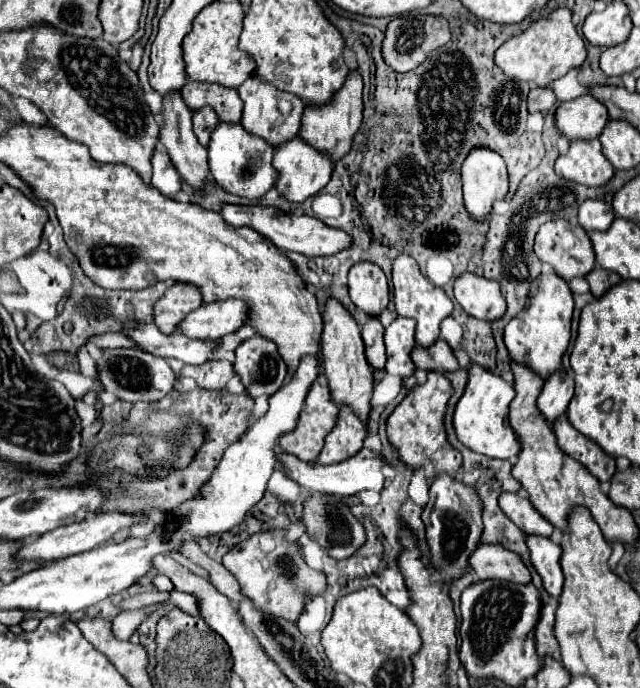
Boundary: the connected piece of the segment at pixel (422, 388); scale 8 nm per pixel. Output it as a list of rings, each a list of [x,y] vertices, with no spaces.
[[[429,371],[427,381],[423,385],[415,385],[387,419],[387,435],[393,447],[399,451],[401,461],[405,461],[411,469],[425,469],[427,479],[435,479],[441,473],[457,475],[461,467],[461,455],[447,441],[443,423],[451,391],[451,381],[443,373]]]

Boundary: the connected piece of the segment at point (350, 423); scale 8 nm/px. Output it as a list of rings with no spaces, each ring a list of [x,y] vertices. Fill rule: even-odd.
[[[341,407],[335,429],[325,437],[325,447],[321,449],[317,465],[333,465],[349,459],[351,455],[361,451],[365,437],[367,427],[349,407]]]

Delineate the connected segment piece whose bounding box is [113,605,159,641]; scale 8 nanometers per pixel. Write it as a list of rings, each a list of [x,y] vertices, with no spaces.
[[[153,605],[153,607],[147,607],[147,609],[139,609],[139,611],[121,611],[113,619],[115,637],[127,641],[131,637],[131,633],[137,629],[137,625],[141,625],[147,619],[147,615],[151,615],[155,609],[159,609],[159,605]]]

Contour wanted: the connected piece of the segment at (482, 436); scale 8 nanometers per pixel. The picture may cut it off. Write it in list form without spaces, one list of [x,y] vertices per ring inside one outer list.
[[[471,365],[467,389],[457,403],[455,417],[453,417],[459,441],[475,453],[513,461],[521,451],[519,437],[515,435],[513,427],[509,425],[509,419],[507,419],[509,403],[513,397],[515,397],[513,385],[509,385],[499,375],[493,375],[491,371],[479,367],[479,365]]]

